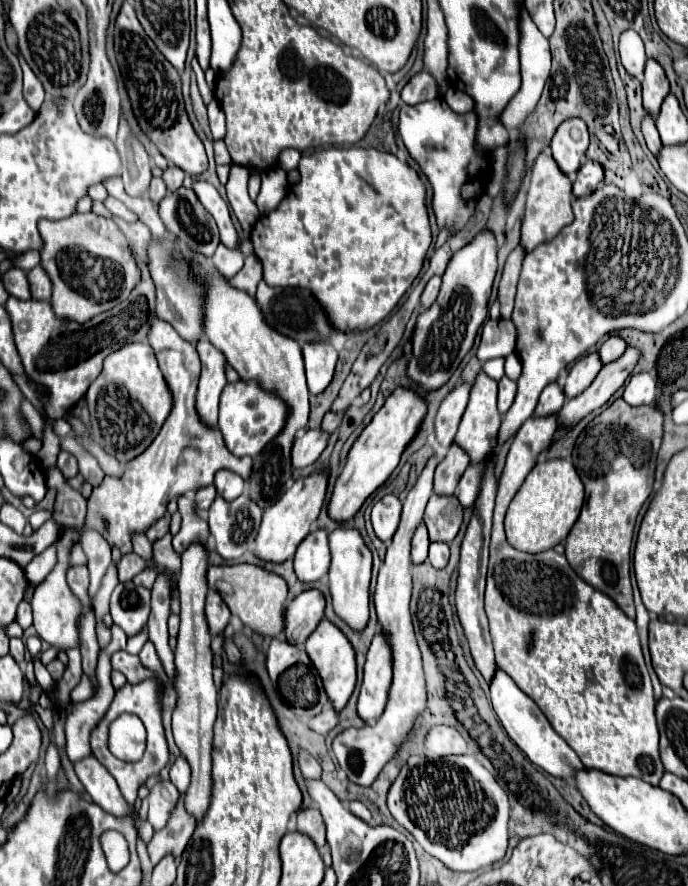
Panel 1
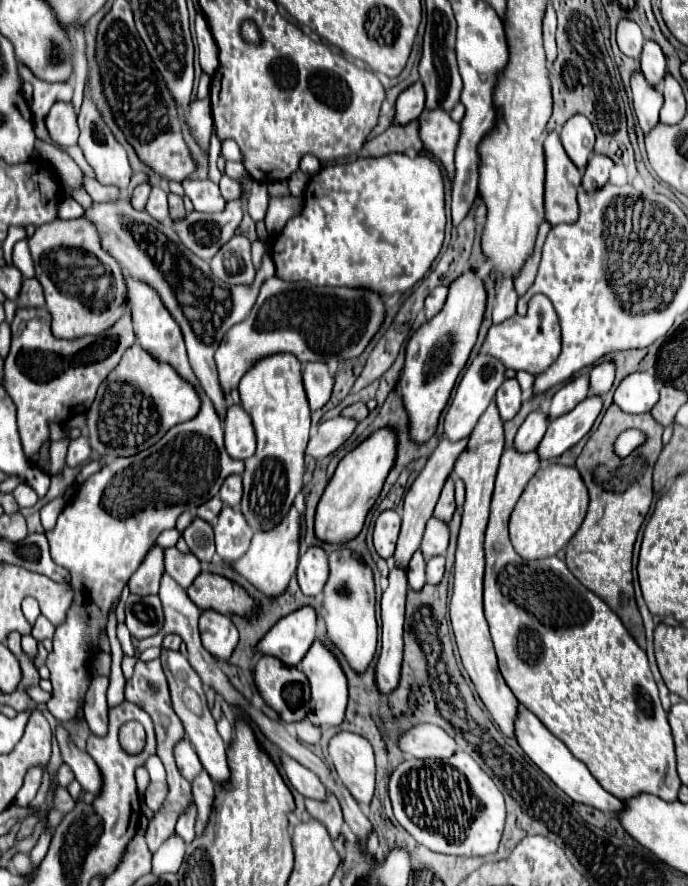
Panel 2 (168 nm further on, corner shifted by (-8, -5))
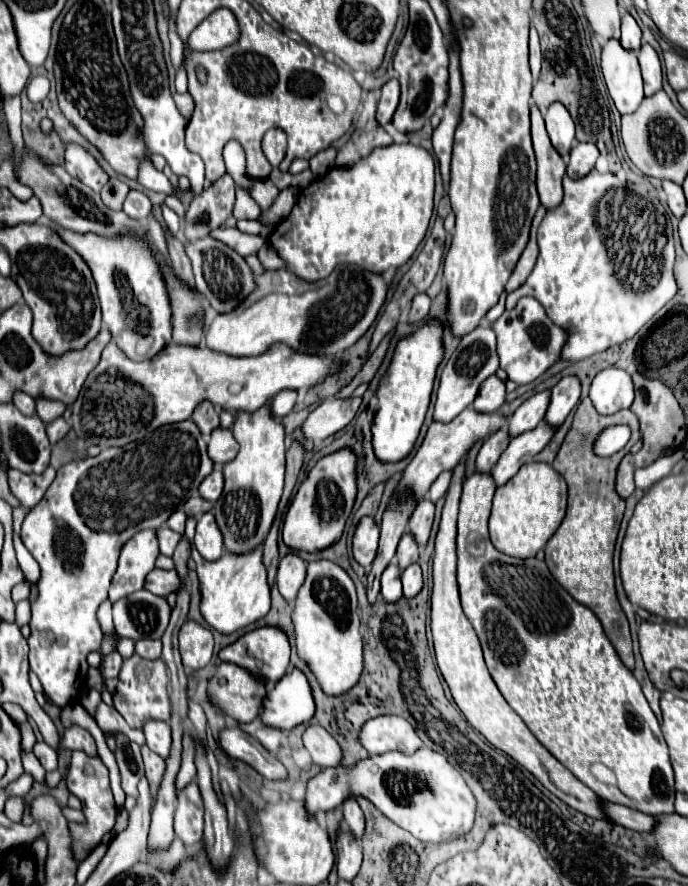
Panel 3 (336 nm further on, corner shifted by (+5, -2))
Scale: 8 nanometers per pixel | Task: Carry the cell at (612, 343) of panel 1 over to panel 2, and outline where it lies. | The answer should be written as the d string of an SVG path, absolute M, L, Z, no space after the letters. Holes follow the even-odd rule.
M604 361L604 363L594 365L590 371L590 391L592 393L610 391L614 377L616 377L616 363L614 361Z

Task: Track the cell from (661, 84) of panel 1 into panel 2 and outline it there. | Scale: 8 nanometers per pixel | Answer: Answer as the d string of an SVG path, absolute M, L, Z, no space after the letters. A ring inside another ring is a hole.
M654 41L644 43L640 65L642 65L642 73L644 73L646 81L650 81L650 85L658 87L664 81L664 77L666 77L666 57Z

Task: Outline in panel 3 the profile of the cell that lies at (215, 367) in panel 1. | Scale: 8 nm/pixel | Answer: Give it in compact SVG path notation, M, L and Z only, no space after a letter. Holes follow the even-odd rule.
M339 264L333 274L329 274L325 280L317 282L305 282L303 278L295 276L287 268L279 270L267 270L265 274L257 276L257 290L233 312L219 314L207 334L205 334L205 346L229 356L255 356L265 352L271 344L283 342L291 346L293 350L307 352L307 354L319 354L319 356L339 356L349 346L353 346L375 322L379 308L385 302L389 282L385 282L383 274L373 274L371 270L365 270L361 266L353 264Z

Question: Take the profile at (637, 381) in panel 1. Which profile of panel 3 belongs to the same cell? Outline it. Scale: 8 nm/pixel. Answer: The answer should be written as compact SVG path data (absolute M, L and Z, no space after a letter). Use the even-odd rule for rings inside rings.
M619 368L601 370L591 382L589 398L599 414L615 414L629 408L635 398L631 376Z

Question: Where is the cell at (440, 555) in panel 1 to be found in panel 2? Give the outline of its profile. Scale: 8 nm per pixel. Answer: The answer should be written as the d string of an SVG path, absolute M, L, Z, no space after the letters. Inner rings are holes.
M442 555L432 557L426 565L426 581L432 585L440 583L440 579L444 577L444 565L446 565L446 557L442 557Z

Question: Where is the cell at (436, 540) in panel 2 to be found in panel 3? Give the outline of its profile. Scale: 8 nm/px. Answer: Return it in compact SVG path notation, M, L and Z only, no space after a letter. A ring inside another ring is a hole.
M403 534L401 542L397 546L395 558L397 558L397 566L401 570L405 570L409 564L415 564L419 560L419 546L415 544L415 540L413 540L411 534Z

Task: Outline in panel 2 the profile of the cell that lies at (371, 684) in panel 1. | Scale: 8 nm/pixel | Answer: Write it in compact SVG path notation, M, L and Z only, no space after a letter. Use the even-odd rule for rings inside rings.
M390 569L390 585L382 595L382 649L380 649L380 657L376 663L376 685L378 691L382 695L390 695L394 693L394 689L398 689L398 681L400 681L400 671L402 671L402 659L404 659L404 613L406 613L406 593L408 593L408 585L406 585L406 573L400 569Z

